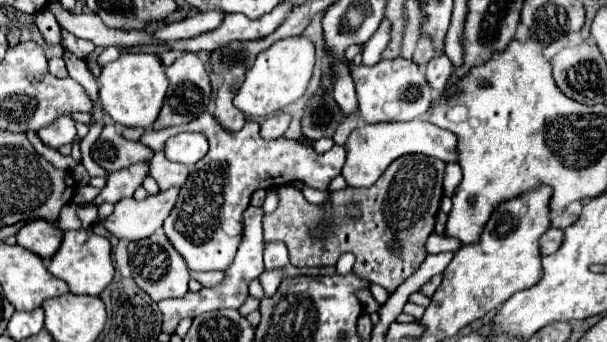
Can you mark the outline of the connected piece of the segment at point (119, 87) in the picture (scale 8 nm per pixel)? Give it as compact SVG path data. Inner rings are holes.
M123 53L117 61L107 63L99 75L99 99L105 113L123 127L151 127L161 111L169 79L157 55L153 53Z

